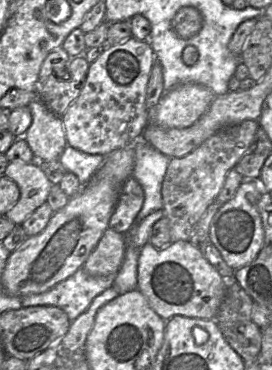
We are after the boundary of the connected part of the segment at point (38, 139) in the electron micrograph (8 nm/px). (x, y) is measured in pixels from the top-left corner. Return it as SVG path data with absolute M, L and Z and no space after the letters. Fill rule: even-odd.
M39 99L28 105L32 123L24 138L38 161L58 160L67 140L61 116L51 112Z

